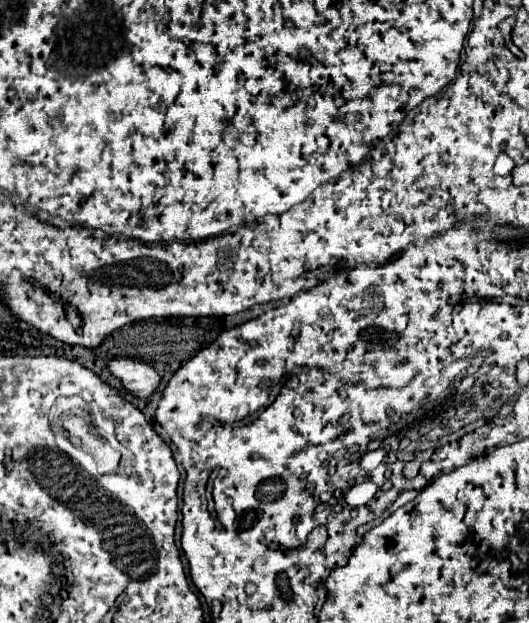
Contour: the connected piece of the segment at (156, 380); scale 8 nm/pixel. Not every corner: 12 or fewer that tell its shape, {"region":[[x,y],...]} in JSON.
{"region":[[117,357],[107,367],[137,399],[151,397],[161,375],[143,361]]}

